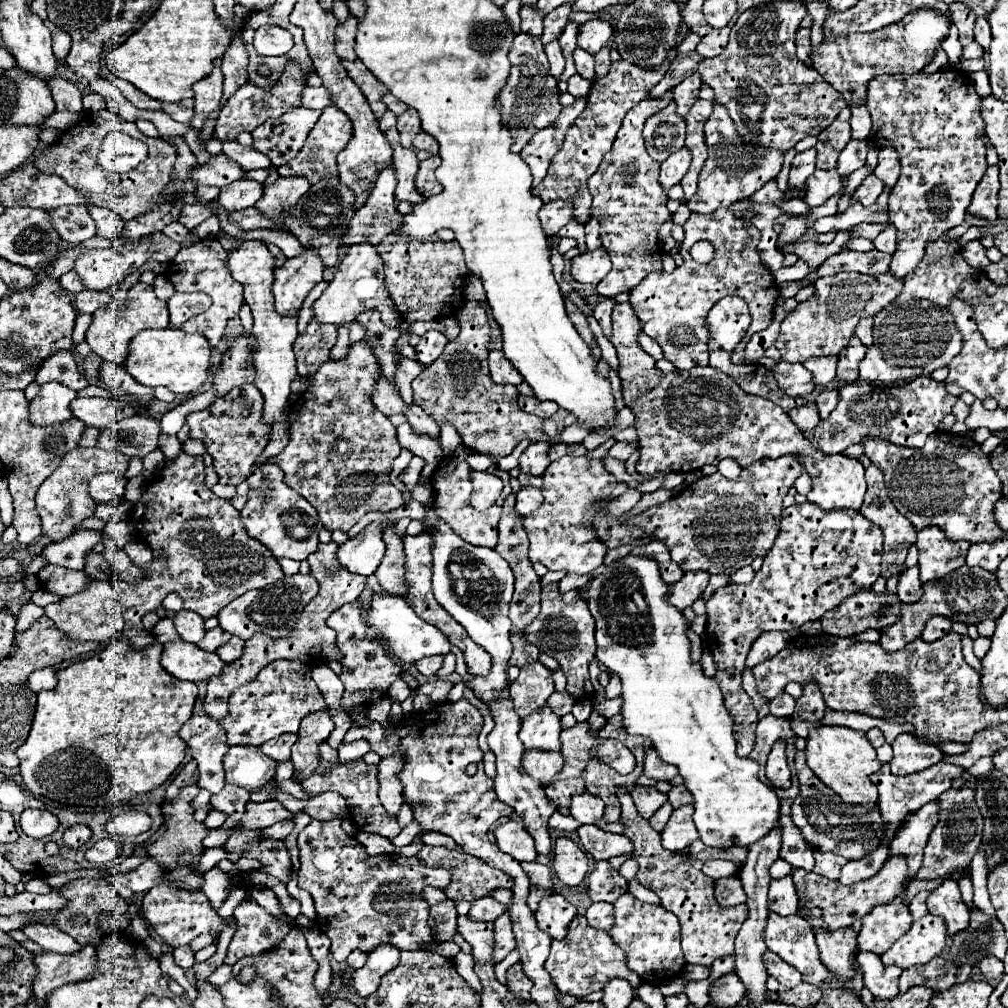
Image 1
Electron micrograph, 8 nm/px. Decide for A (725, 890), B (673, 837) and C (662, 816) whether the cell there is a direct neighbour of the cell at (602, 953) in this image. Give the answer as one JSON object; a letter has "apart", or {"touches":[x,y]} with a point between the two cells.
{"A":"apart","B":"apart","C":"apart"}

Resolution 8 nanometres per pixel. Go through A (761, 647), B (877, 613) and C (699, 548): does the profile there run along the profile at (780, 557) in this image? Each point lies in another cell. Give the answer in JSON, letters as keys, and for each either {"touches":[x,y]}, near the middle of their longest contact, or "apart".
{"A":{"touches":[756,639]},"B":{"touches":[845,600]},"C":{"touches":[778,532]}}

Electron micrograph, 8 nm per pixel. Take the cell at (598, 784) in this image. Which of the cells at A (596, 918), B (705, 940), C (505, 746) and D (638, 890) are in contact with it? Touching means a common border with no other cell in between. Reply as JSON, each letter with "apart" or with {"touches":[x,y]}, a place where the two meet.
{"A":"apart","B":{"touches":[619,801]},"C":"apart","D":"apart"}

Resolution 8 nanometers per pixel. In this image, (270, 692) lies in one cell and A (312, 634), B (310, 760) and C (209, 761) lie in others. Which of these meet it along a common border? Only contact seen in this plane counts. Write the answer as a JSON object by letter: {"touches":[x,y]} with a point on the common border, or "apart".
{"A":{"touches":[254,678]},"B":{"touches":[307,715]},"C":{"touches":[225,733]}}

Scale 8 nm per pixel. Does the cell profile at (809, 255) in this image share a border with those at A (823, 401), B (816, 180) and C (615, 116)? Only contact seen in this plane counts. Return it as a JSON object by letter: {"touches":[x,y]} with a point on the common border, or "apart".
{"A":"apart","B":"apart","C":"apart"}

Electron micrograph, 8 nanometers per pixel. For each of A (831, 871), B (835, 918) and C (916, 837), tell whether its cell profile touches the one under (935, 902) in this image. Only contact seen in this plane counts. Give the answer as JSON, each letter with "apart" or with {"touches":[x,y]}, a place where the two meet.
{"A":"apart","B":"apart","C":"apart"}

